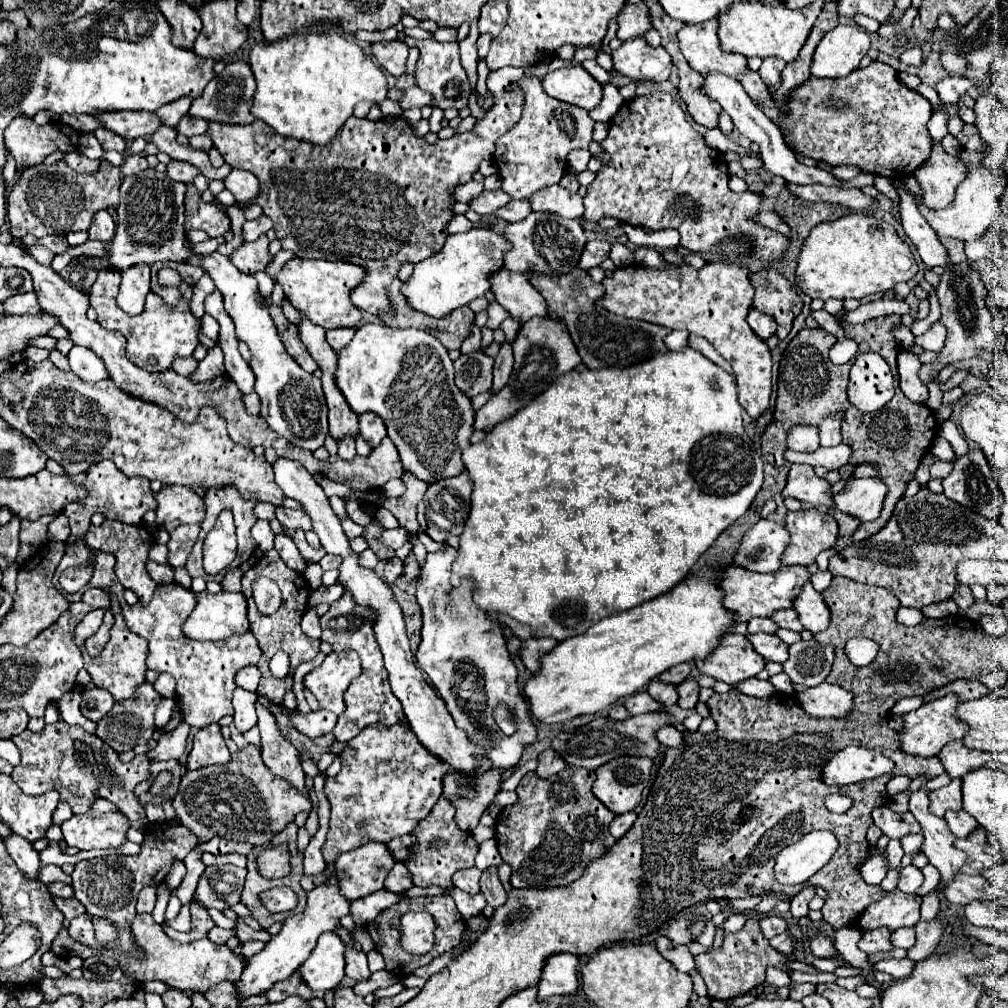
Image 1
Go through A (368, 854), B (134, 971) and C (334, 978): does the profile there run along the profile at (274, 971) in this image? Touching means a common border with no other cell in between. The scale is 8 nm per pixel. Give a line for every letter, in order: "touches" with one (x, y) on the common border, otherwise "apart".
A: touches (338, 883)
B: touches (242, 972)
C: touches (315, 945)

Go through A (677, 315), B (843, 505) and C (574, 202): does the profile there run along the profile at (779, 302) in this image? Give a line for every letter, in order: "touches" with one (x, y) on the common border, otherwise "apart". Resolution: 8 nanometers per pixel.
A: touches (754, 289)
B: apart
C: apart

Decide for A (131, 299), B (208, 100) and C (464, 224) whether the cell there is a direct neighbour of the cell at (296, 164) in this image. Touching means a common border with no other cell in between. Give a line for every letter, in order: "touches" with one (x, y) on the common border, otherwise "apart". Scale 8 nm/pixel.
A: apart
B: touches (231, 123)
C: touches (448, 223)

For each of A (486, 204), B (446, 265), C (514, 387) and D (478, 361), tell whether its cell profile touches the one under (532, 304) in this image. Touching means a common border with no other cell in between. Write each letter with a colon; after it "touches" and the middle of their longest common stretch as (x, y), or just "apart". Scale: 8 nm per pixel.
A: apart
B: touches (491, 276)
C: touches (536, 317)
D: apart

